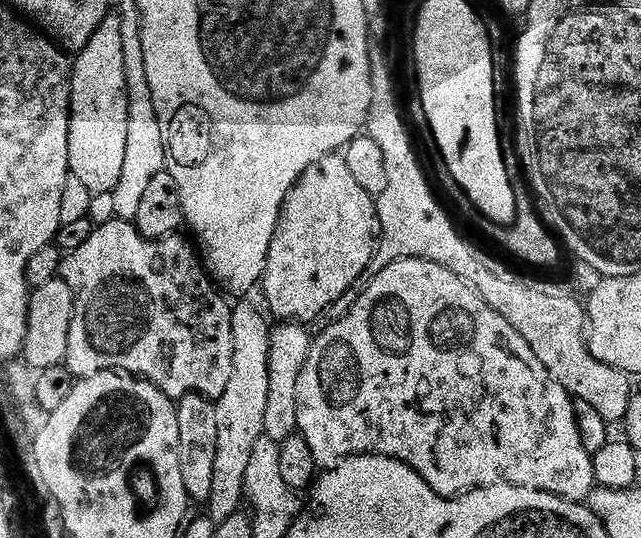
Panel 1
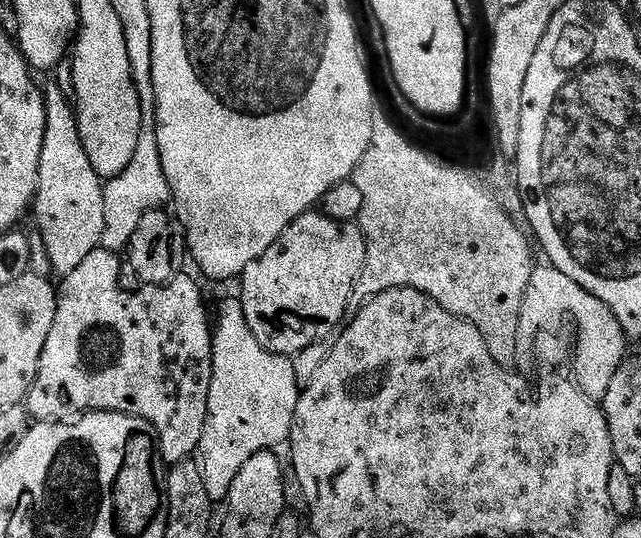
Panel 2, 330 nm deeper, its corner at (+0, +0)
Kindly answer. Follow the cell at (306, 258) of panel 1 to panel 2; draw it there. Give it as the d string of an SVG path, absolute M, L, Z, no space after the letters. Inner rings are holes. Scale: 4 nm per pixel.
M320 210L299 216L274 242L274 246L270 246L267 254L261 260L255 260L239 277L238 299L242 302L250 330L254 330L254 338L274 354L296 358L299 352L314 347L332 331L335 333L349 315L348 302L356 282L360 282L364 275L367 257L368 241L355 223L342 224Z

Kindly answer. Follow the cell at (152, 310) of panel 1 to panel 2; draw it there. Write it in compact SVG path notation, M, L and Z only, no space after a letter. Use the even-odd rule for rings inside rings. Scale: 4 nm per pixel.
M101 246L90 254L69 276L63 277L58 288L56 298L56 313L54 314L54 326L50 326L50 338L46 338L46 346L42 350L42 358L38 366L36 381L28 392L26 407L29 417L40 422L64 422L69 418L79 417L86 412L121 412L127 416L137 416L152 424L152 431L158 437L158 452L168 466L180 464L197 455L202 434L208 417L208 399L210 398L210 378L212 377L212 333L213 325L208 325L208 308L204 305L204 296L200 288L192 280L187 280L184 274L168 281L163 286L144 286L141 292L131 296L128 292L120 292L120 260L117 253L109 252Z

